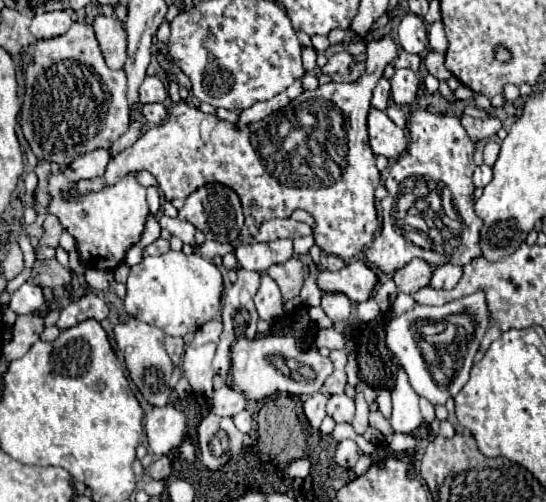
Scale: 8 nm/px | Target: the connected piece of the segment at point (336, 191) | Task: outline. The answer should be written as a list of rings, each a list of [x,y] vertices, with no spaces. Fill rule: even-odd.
[[[390,35],[370,39],[366,41],[366,71],[358,81],[320,85],[316,91],[306,91],[298,99],[290,101],[290,105],[286,107],[292,109],[290,115],[278,119],[278,113],[274,113],[258,123],[250,123],[244,127],[222,121],[216,115],[204,115],[192,103],[180,101],[172,105],[172,109],[168,111],[168,119],[162,125],[146,129],[132,147],[112,157],[100,183],[110,185],[114,181],[120,181],[130,171],[146,169],[156,177],[166,201],[172,201],[186,199],[198,187],[216,181],[232,187],[240,195],[246,217],[244,231],[256,233],[262,221],[274,217],[290,217],[294,209],[304,209],[316,221],[316,245],[324,253],[332,253],[342,259],[352,259],[372,241],[372,235],[378,229],[374,189],[380,185],[380,171],[376,169],[376,157],[366,137],[366,113],[370,111],[374,85],[382,77],[386,63],[392,63],[396,55],[396,43]]]

